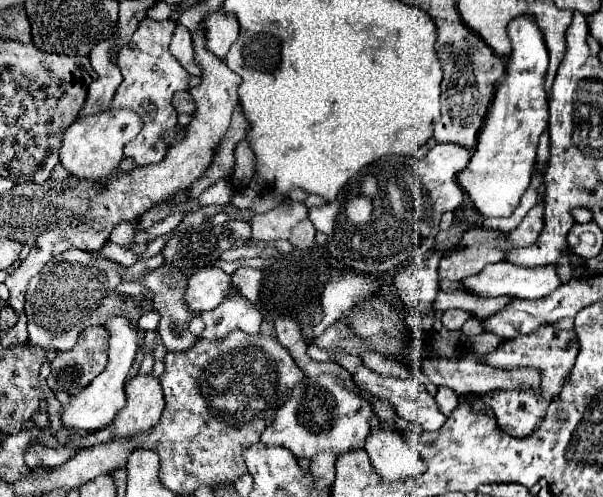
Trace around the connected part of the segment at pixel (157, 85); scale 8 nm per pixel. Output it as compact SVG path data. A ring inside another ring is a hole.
M148 17L134 31L134 37L128 45L124 45L118 53L118 67L122 71L124 81L116 89L112 99L114 109L130 109L142 119L142 131L124 147L124 155L134 159L136 165L152 165L160 163L168 151L168 143L162 139L166 131L176 127L176 109L172 107L172 95L176 91L188 89L188 71L170 55L168 45L172 39L176 23L172 19L166 21L150 21Z

